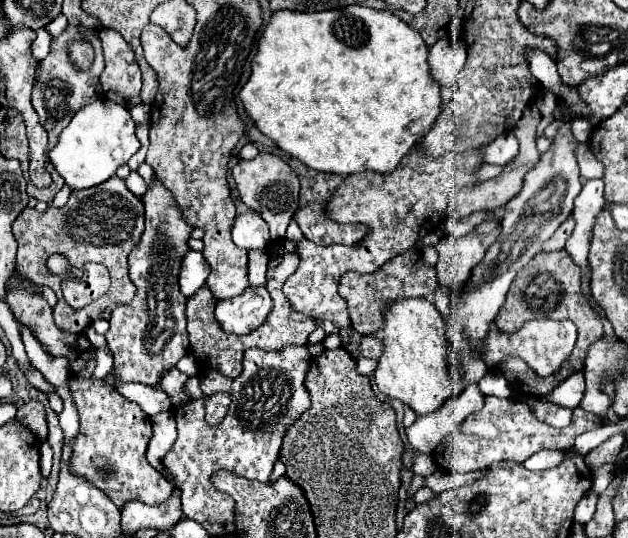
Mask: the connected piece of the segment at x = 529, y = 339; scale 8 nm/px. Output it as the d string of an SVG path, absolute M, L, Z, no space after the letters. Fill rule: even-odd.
M530 320L526 322L520 330L512 335L504 335L496 329L492 329L488 333L488 339L484 343L484 357L486 357L486 365L490 369L496 369L500 365L500 361L508 355L518 355L520 359L524 359L538 375L552 375L560 369L562 359L566 359L576 343L576 325L572 325L572 321L543 321Z

